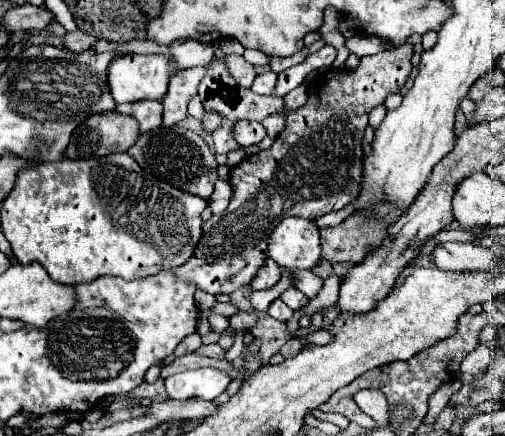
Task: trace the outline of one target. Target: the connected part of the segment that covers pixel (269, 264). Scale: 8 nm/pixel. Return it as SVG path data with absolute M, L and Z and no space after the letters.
M266 258L264 262L264 268L260 268L256 280L252 280L252 288L254 290L266 290L266 288L272 288L278 280L280 280L280 274L282 274L282 266L278 266L272 258Z

